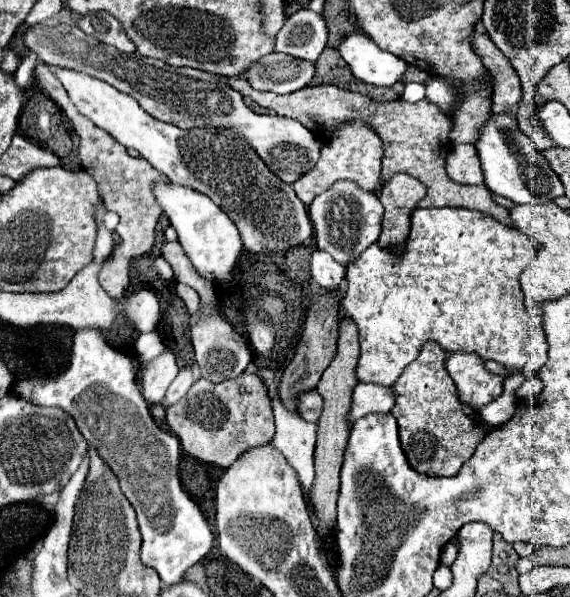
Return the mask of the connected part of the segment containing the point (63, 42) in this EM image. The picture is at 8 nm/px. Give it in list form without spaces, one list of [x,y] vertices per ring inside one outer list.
[[[58,24],[54,28],[34,26],[24,34],[24,44],[38,54],[46,64],[66,66],[72,70],[82,70],[94,78],[102,78],[116,90],[130,94],[142,110],[162,122],[170,122],[180,128],[198,126],[228,126],[234,132],[242,132],[266,166],[288,184],[294,184],[302,174],[310,172],[320,158],[322,142],[298,120],[272,114],[256,114],[242,102],[242,94],[228,88],[228,84],[216,74],[194,70],[194,68],[174,68],[166,62],[154,58],[142,58],[136,54],[122,54],[114,46],[98,42],[88,36],[78,26]]]

